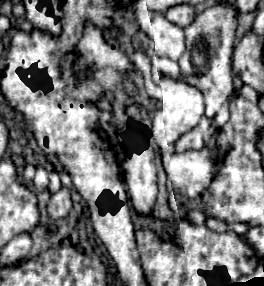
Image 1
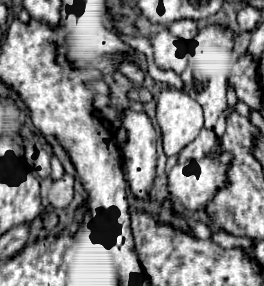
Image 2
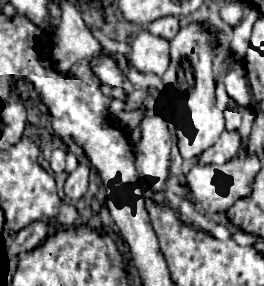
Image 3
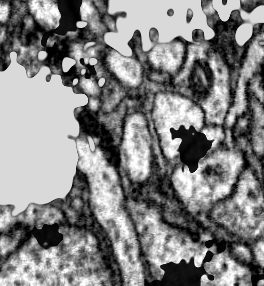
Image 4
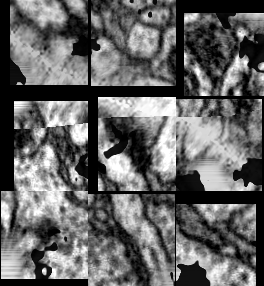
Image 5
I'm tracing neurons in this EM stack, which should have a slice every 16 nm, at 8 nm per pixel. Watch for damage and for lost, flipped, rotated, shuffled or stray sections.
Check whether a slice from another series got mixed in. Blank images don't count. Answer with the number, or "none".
none

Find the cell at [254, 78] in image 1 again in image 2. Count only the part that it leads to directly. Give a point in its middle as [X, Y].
[243, 75]

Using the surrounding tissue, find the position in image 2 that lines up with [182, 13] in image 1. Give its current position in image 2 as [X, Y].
[186, 28]

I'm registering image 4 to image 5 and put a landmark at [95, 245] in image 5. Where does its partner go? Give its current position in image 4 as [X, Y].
[67, 236]

